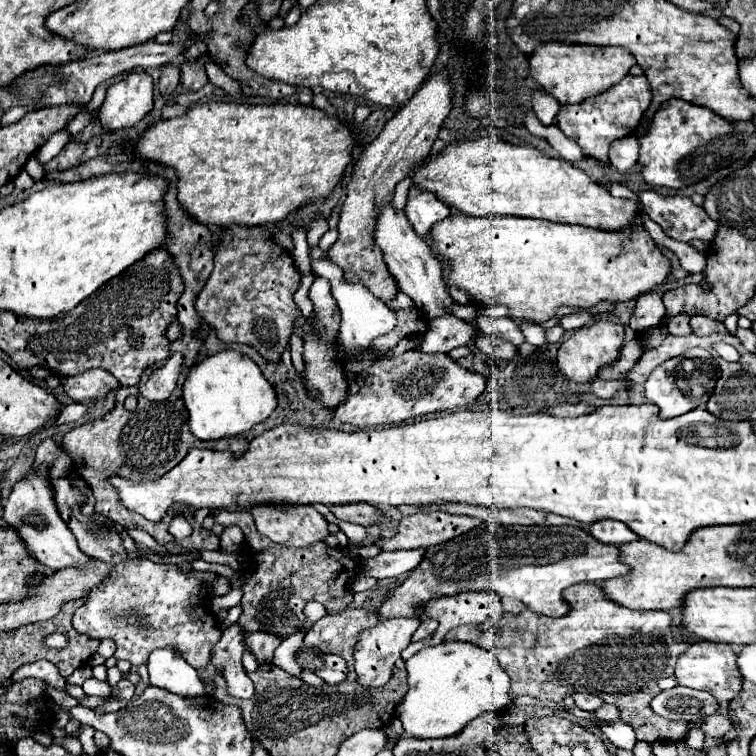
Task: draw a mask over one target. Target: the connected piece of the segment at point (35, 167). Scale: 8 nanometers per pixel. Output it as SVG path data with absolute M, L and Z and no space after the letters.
M34 156L26 162L24 170L34 178L34 182L40 182L44 178L44 168L42 168L42 164L38 164L38 160Z

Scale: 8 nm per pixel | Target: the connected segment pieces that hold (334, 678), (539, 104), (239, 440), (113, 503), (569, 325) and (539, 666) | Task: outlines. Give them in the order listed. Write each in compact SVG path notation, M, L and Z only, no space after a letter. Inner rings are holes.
M320 654L322 660L324 660L324 666L322 668L316 668L314 674L320 674L320 678L328 684L338 684L346 678L346 662L336 656L336 654Z
M536 90L534 96L532 96L532 108L536 112L536 116L540 118L542 124L550 126L554 122L554 116L556 116L556 100L552 96L548 96L548 92L542 92Z
M236 436L236 438L228 438L226 440L228 444L228 452L232 452L232 456L238 456L238 454L244 454L244 450L248 448L248 440L244 436Z
M180 384L176 386L174 394L164 402L148 402L144 398L138 400L138 408L134 412L124 412L124 402L116 400L112 412L102 416L100 420L82 424L80 428L70 430L62 438L62 448L74 460L74 468L78 476L92 488L96 498L96 510L112 518L124 530L144 530L158 544L174 542L172 534L166 530L170 518L160 522L148 522L146 518L136 516L134 512L126 510L118 500L116 488L108 482L112 474L128 478L128 468L138 468L134 472L134 480L156 480L162 478L164 472L170 472L174 466L182 462L182 458L192 448L216 448L216 442L200 442L188 430L188 412L184 410L184 402L180 398Z
M580 312L580 314L570 314L570 316L564 316L558 326L562 326L564 330L576 330L576 328L582 328L584 324L590 324L594 320L592 314L586 314L586 312Z
M580 582L576 586L570 586L566 590L566 600L572 606L572 610L564 618L548 618L526 608L520 612L520 618L506 614L490 626L486 624L460 626L456 630L450 630L446 634L446 640L474 642L490 650L498 658L506 674L510 676L512 700L516 696L532 696L538 700L562 702L566 692L590 692L590 694L598 694L608 704L616 704L620 710L620 718L634 728L638 740L650 742L650 744L658 740L664 740L664 742L684 740L688 732L688 722L672 722L672 720L664 720L656 716L650 710L650 700L660 690L646 690L646 686L658 682L660 678L674 676L674 666L676 666L678 656L686 652L690 646L690 642L678 640L674 636L670 614L662 610L638 612L638 610L628 610L624 606L616 606L616 602L612 602L610 598L604 598L602 586L598 582Z

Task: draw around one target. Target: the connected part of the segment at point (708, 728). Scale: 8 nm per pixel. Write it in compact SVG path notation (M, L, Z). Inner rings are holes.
M712 714L712 716L708 716L708 718L702 720L700 728L702 728L702 732L704 732L706 736L710 736L710 738L722 738L722 736L732 728L732 724L730 724L730 720L728 720L726 716Z

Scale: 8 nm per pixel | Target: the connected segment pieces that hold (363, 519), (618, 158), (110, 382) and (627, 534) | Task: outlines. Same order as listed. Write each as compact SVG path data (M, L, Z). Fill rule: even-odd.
M356 502L352 506L328 506L328 508L338 520L346 520L346 522L360 524L360 526L370 526L370 524L384 520L378 508L362 504L362 502Z
M628 136L622 140L616 140L612 144L610 150L610 164L618 170L618 172L626 172L628 168L632 168L638 160L638 138L636 136Z
M88 370L84 374L76 374L70 378L60 380L66 394L74 402L90 402L90 400L102 400L110 390L118 388L118 382L112 374L106 370Z
M604 518L604 520L598 520L598 522L590 524L588 532L592 536L596 536L598 542L602 542L602 544L620 546L620 544L628 544L632 540L638 540L638 536L632 534L632 530L628 530L628 526L612 520L612 518Z

